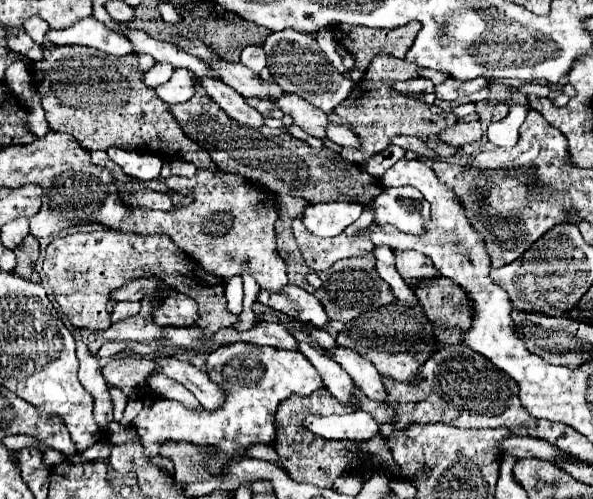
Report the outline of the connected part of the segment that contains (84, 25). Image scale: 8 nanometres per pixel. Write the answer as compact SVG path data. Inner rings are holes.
M94 16L78 20L76 24L72 24L66 30L50 30L48 40L56 46L64 46L64 44L90 46L90 48L96 48L96 50L102 50L114 56L126 56L134 52L132 44L122 34L108 30Z

